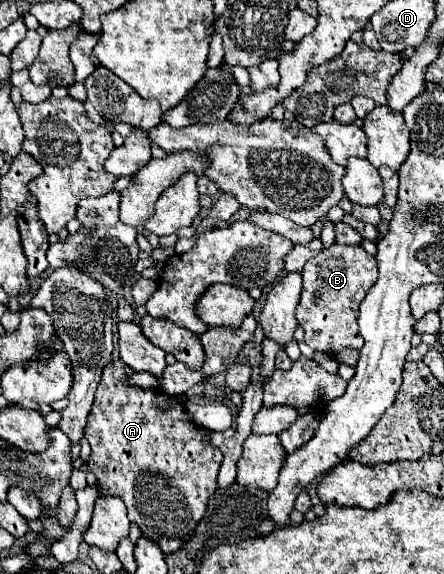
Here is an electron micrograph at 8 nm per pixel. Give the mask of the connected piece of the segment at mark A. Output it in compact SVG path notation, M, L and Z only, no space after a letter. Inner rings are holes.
M121 359L109 361L103 369L103 377L95 393L95 403L85 427L85 439L91 445L87 469L97 477L101 495L121 497L127 505L129 521L139 525L143 537L157 543L161 551L169 555L179 551L191 539L197 523L203 519L209 497L217 489L217 473L223 455L217 447L209 443L209 431L191 421L183 403L177 397L171 397L161 389L143 389L131 385L127 379L133 373L135 371ZM97 421L105 423L97 429Z

